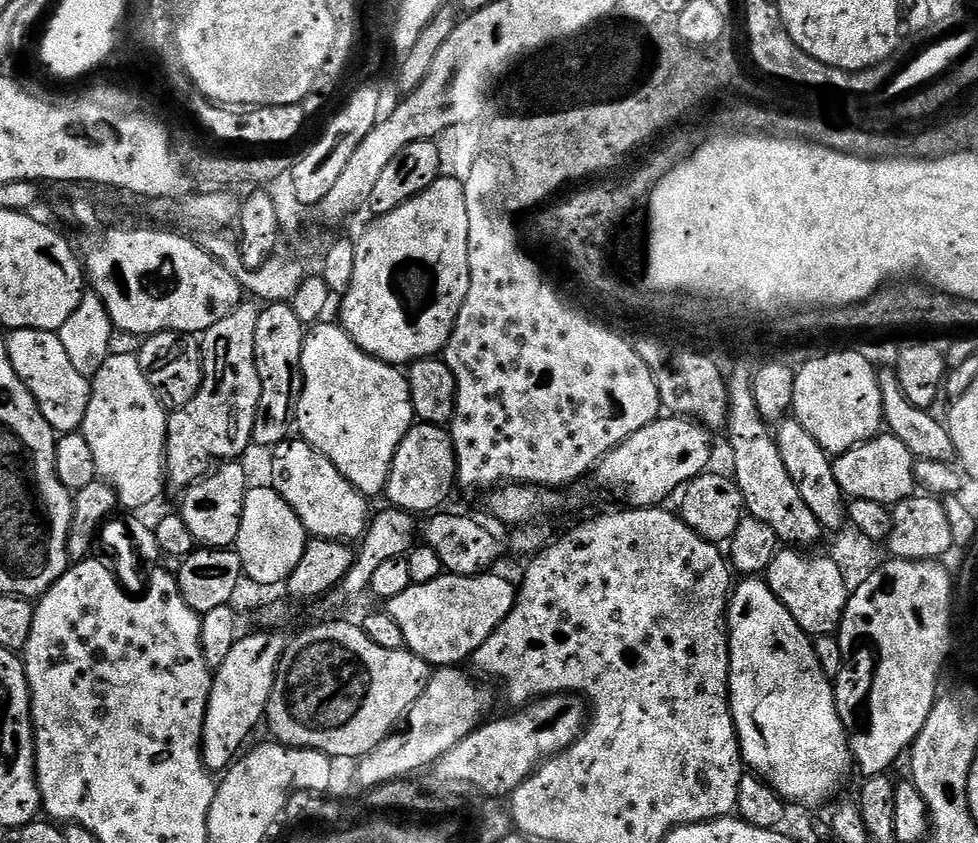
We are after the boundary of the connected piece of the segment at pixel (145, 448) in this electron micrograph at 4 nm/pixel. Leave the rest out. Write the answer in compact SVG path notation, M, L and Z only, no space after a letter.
M108 355L96 375L91 377L91 382L92 397L82 431L86 442L90 442L90 450L94 450L94 462L98 462L98 477L112 485L123 507L125 504L128 508L144 508L166 492L169 409L156 387L146 378L135 355Z

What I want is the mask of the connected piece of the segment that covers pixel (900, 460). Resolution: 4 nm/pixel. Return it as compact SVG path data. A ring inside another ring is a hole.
M881 434L846 450L833 459L832 465L845 497L895 506L917 491L916 461L906 443L893 434Z

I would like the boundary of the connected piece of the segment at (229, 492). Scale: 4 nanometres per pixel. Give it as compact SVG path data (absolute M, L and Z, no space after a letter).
M224 462L183 493L184 505L178 508L178 515L184 519L186 526L190 526L190 532L194 534L197 545L206 548L232 548L235 545L242 526L242 510L249 487L248 472L240 462Z

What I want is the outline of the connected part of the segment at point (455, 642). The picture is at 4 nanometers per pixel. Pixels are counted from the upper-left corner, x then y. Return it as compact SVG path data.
M445 574L434 578L429 584L411 584L398 598L390 598L386 602L386 611L390 618L402 626L404 643L407 651L415 652L418 658L422 658L430 666L460 666L475 654L502 626L502 622L516 608L518 588L511 584L504 576L492 576L493 574L481 574L478 576L454 576Z

